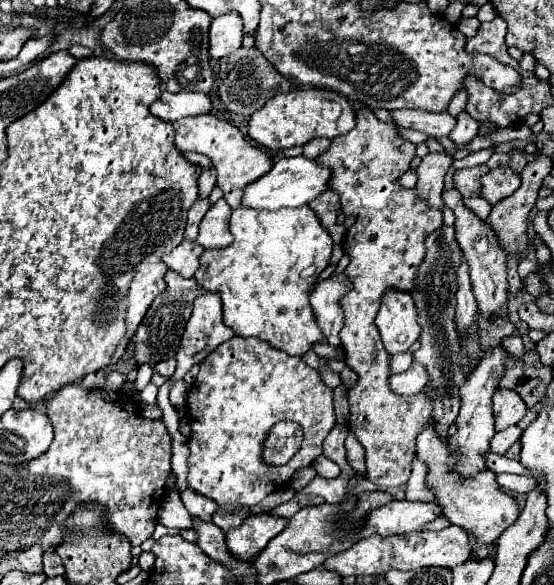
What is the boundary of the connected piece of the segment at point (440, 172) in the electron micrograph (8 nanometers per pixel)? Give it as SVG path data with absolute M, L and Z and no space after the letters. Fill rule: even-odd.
M427 154L419 168L417 168L417 174L419 174L419 182L417 182L417 194L421 198L425 198L431 206L443 210L443 216L445 216L445 224L447 226L453 226L455 222L455 214L445 208L443 204L443 198L441 198L441 192L443 192L443 178L447 174L451 166L451 156L447 154Z

